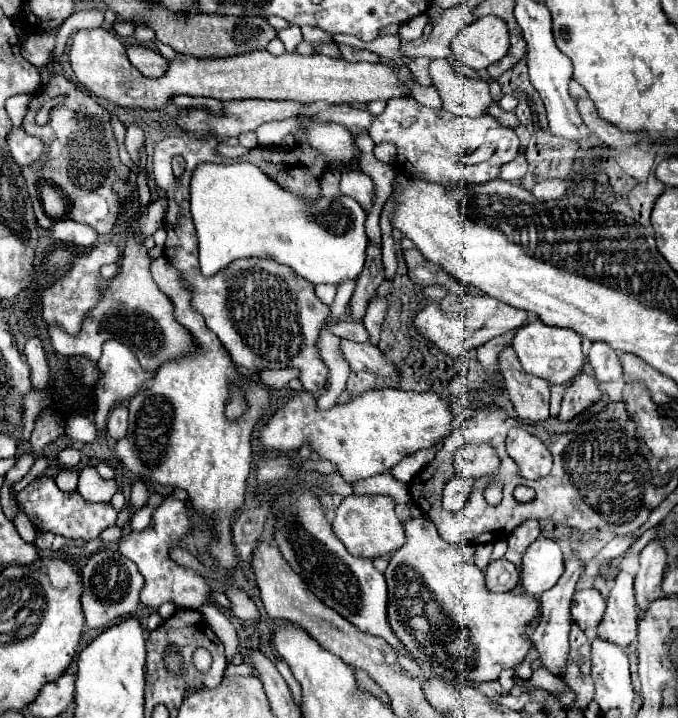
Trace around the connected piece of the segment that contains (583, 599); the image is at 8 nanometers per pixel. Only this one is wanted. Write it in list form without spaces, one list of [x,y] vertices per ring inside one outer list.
[[[596,588],[576,590],[576,594],[572,598],[572,620],[582,630],[588,630],[588,628],[594,628],[596,624],[600,624],[604,610],[606,610],[606,602]]]

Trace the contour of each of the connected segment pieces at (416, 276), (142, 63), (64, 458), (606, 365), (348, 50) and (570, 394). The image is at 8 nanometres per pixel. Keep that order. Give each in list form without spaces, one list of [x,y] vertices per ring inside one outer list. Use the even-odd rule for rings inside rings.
[[[416,248],[404,250],[404,258],[406,258],[406,266],[408,266],[408,276],[412,282],[416,282],[420,286],[444,284],[450,288],[452,294],[464,294],[464,286],[458,284],[458,280],[454,280],[454,276],[446,276],[446,272],[442,272],[442,268],[438,268],[436,264],[428,264],[428,260],[422,260],[422,256]]]
[[[126,44],[126,52],[130,62],[144,74],[144,76],[162,76],[166,72],[168,60],[164,56],[160,56],[156,50],[150,50],[148,46],[142,44]]]
[[[66,448],[58,454],[58,460],[66,466],[66,468],[78,468],[80,464],[80,452],[76,448]]]
[[[594,342],[588,352],[588,362],[594,370],[596,380],[610,382],[622,378],[622,364],[618,360],[618,354],[604,342]]]
[[[338,44],[342,56],[348,60],[348,62],[380,62],[380,56],[374,54],[374,52],[368,52],[368,50],[360,50],[360,48],[352,48],[352,46],[346,46],[346,44]]]
[[[586,366],[582,368],[574,384],[566,384],[566,392],[560,406],[560,418],[562,420],[574,418],[576,414],[584,412],[590,404],[594,404],[598,398],[600,398],[600,390],[596,386],[596,380],[590,374],[590,368]]]

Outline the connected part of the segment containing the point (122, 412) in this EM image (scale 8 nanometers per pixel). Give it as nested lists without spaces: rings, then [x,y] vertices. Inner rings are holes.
[[[116,404],[116,408],[112,410],[112,414],[108,418],[106,434],[120,440],[126,432],[126,426],[128,426],[128,408],[124,404]]]

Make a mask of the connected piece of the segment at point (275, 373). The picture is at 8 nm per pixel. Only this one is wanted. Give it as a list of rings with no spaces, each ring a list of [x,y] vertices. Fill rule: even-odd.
[[[284,368],[284,370],[264,370],[258,374],[260,386],[268,390],[284,390],[292,378],[298,376],[298,370]]]

